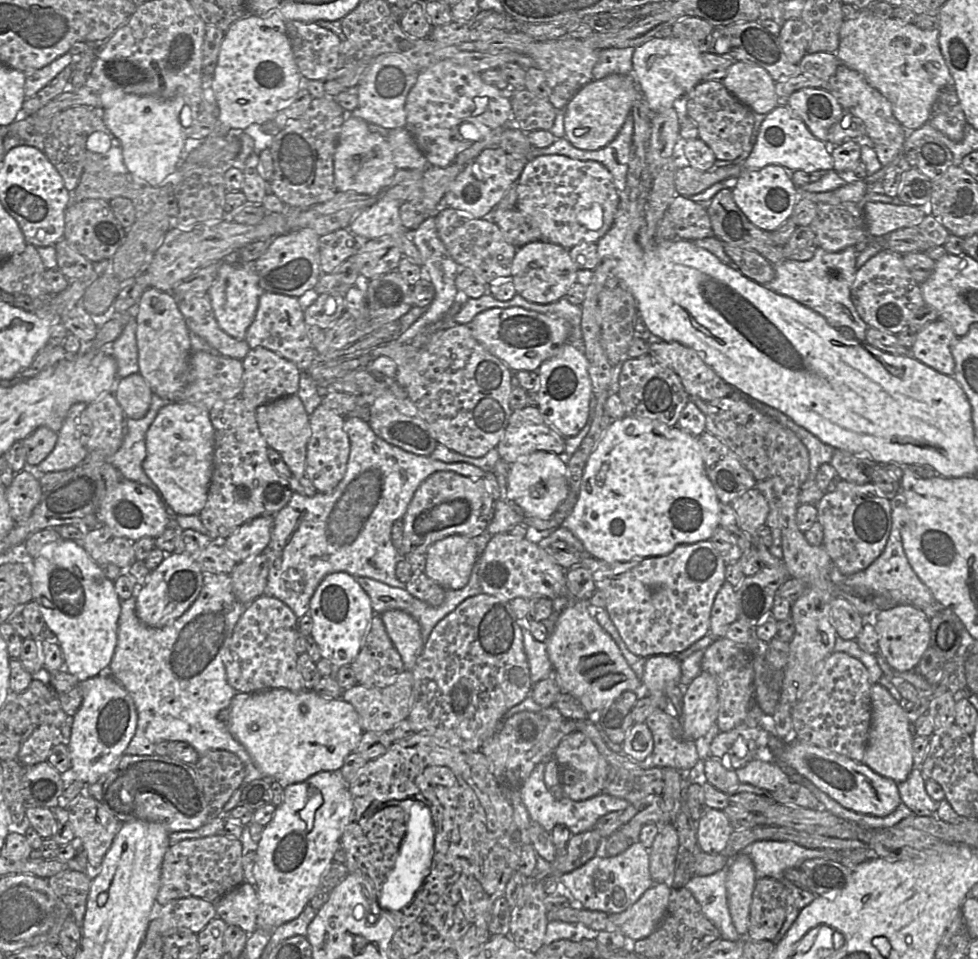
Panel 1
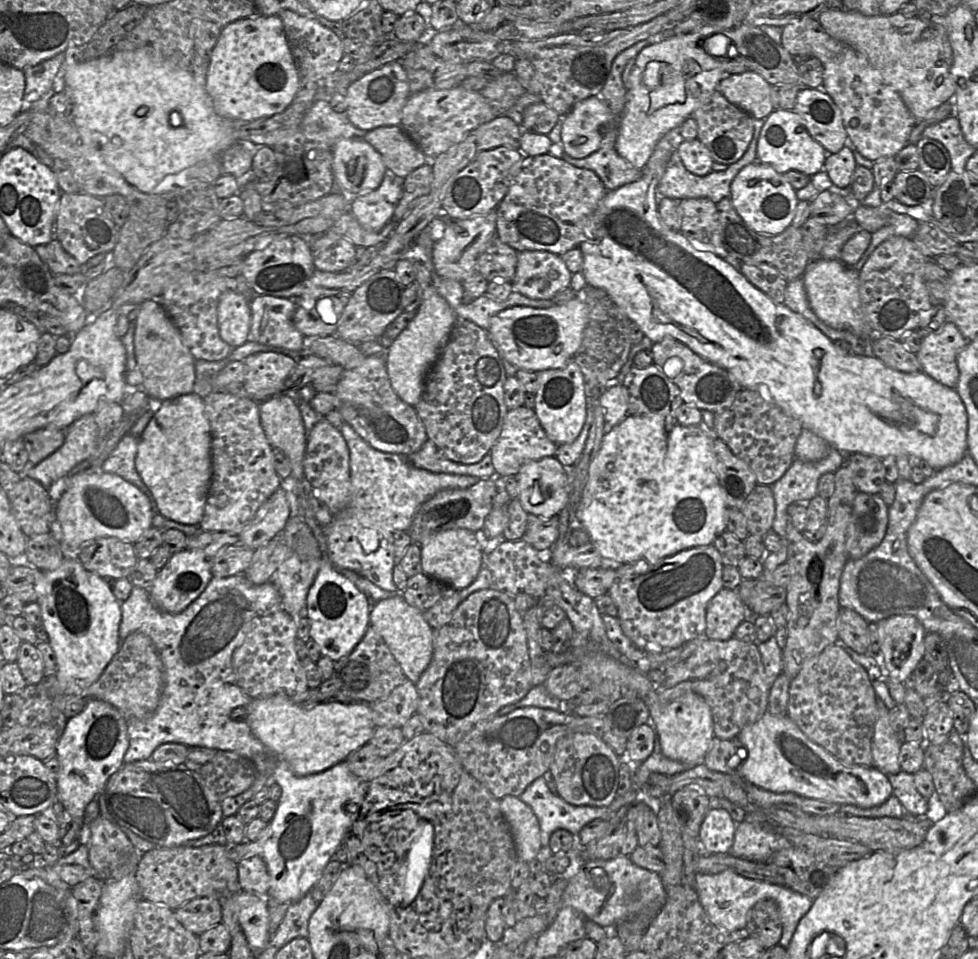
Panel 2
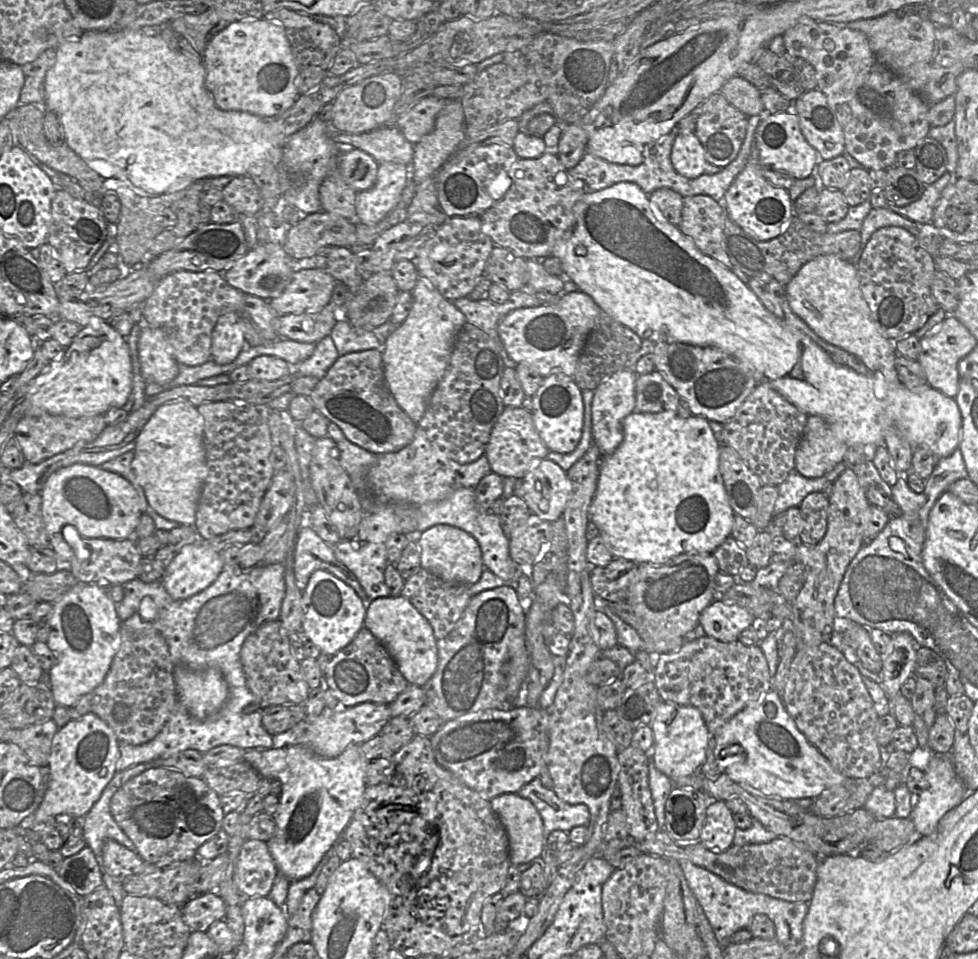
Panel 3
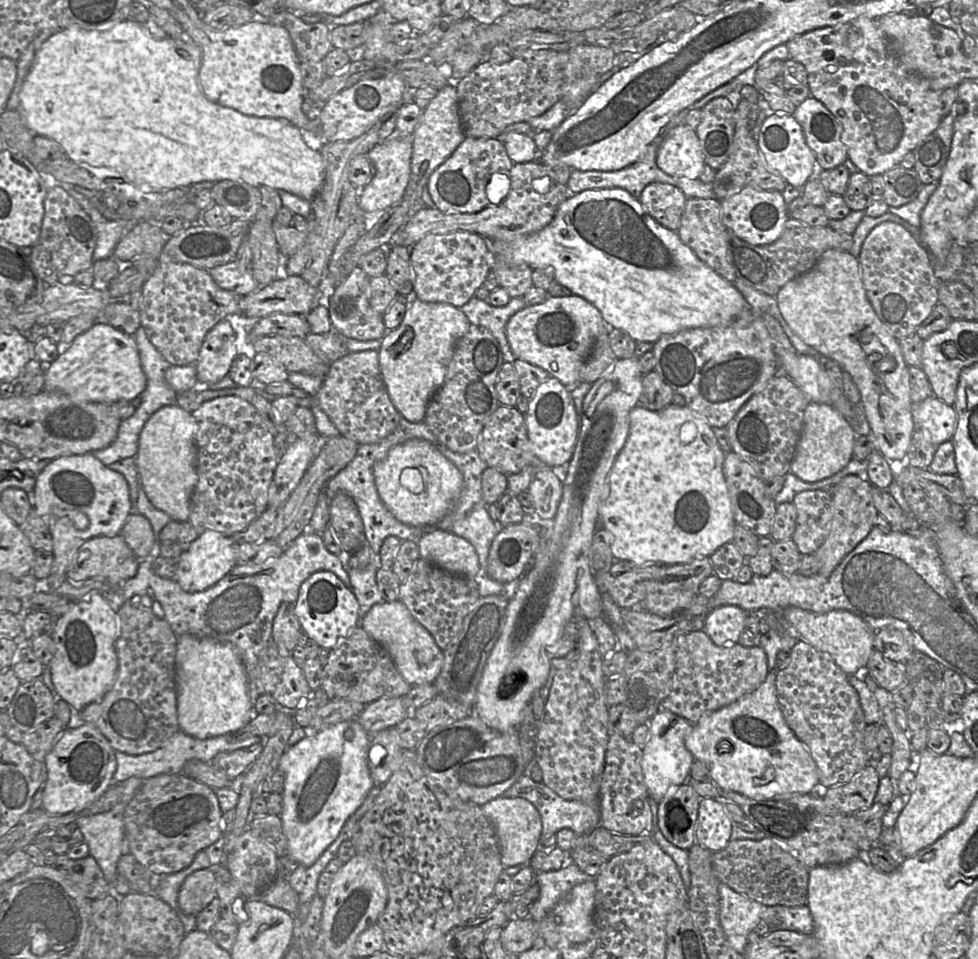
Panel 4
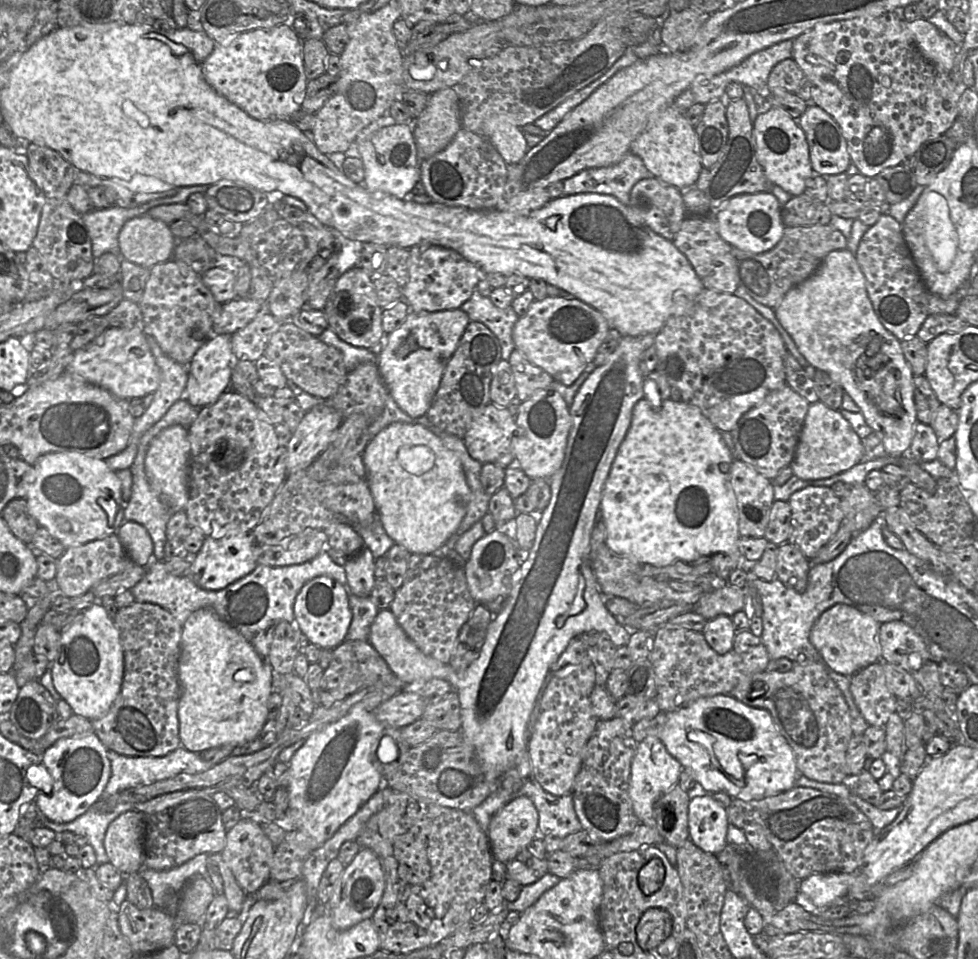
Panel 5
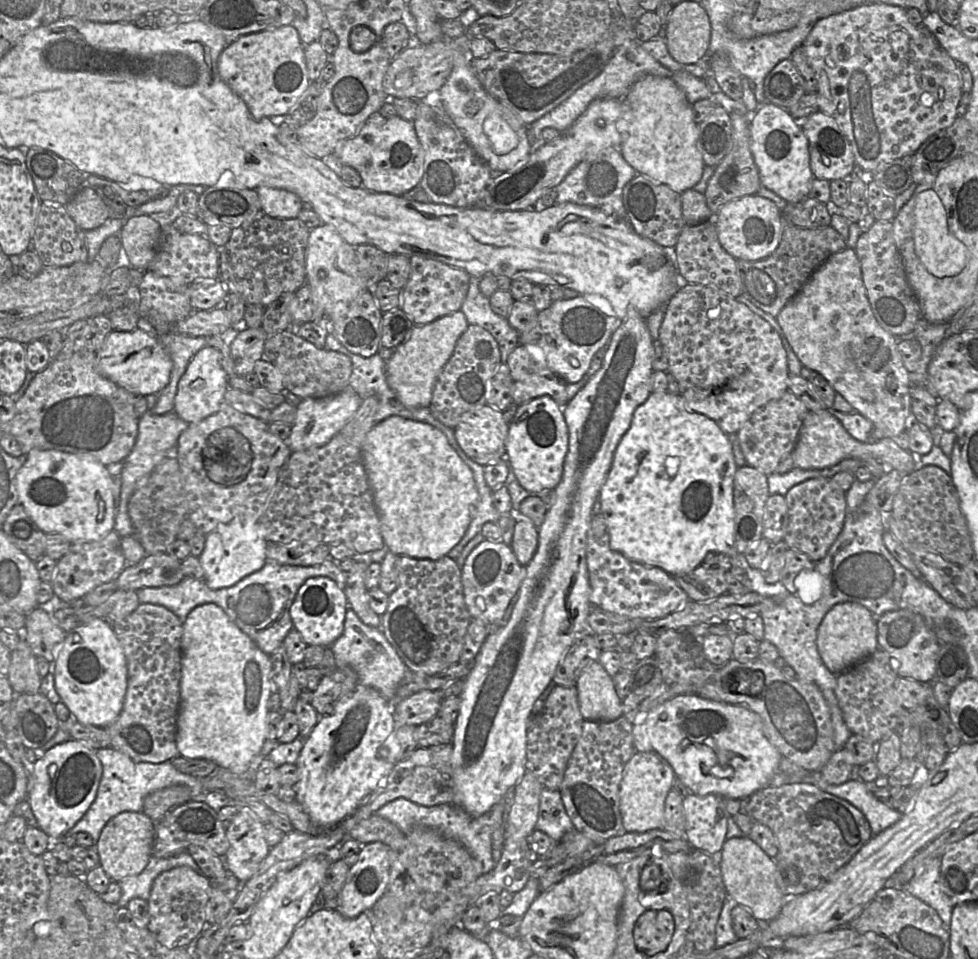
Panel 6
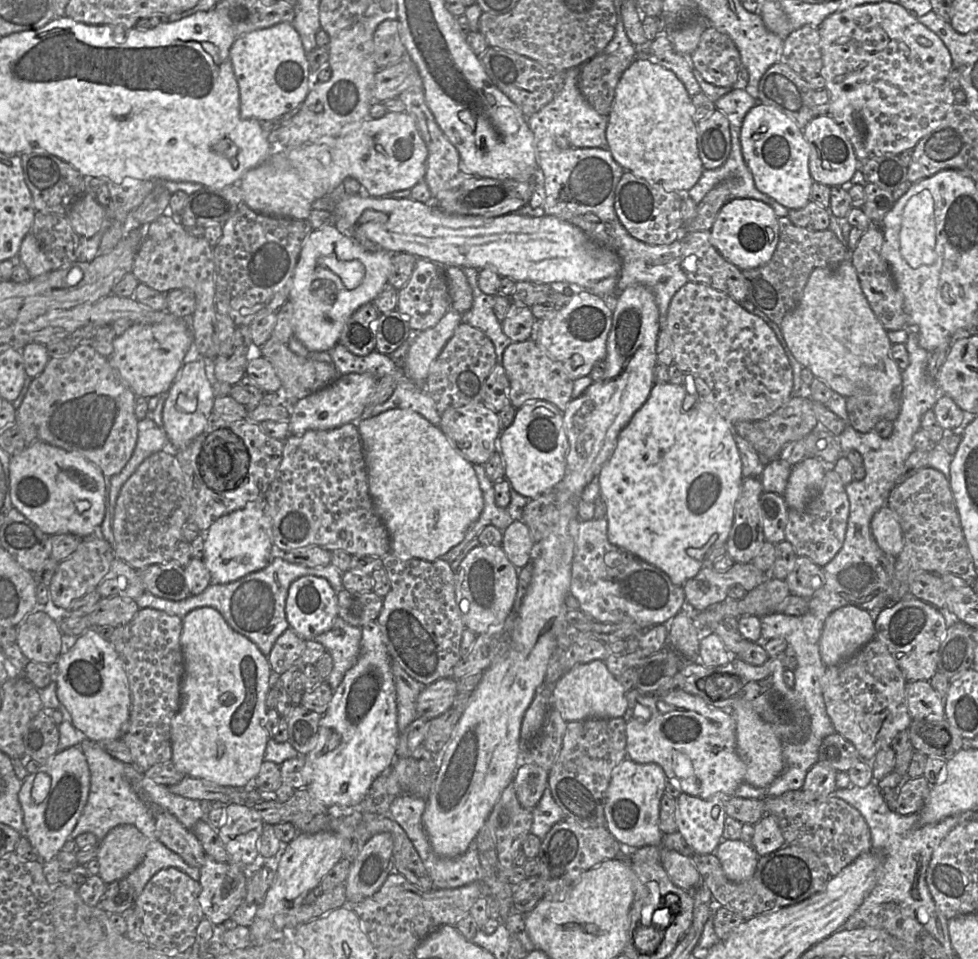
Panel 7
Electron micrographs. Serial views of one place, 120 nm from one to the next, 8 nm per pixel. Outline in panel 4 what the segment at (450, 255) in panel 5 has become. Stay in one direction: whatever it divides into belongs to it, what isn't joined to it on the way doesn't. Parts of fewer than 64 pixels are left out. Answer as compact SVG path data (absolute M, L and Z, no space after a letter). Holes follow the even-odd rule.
M454 231L446 234L428 234L410 249L413 276L413 297L424 302L441 302L460 308L483 285L485 276L491 270L493 254L487 248L487 239L469 231Z

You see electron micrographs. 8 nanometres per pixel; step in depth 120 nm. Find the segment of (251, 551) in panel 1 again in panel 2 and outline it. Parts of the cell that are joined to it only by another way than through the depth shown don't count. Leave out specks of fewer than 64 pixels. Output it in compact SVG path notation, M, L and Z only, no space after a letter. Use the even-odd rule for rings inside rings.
M282 481L281 487L260 506L252 521L239 534L239 543L253 550L258 549L284 530L289 516L290 507L288 503L288 493L284 489Z

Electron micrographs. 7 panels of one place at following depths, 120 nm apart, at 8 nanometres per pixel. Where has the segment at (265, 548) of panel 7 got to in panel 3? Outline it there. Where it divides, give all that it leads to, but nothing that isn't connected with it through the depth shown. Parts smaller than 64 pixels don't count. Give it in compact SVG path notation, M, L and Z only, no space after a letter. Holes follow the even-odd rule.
M198 540L192 544L183 546L165 567L161 583L168 594L175 600L186 599L210 586L224 568L220 552L208 543Z

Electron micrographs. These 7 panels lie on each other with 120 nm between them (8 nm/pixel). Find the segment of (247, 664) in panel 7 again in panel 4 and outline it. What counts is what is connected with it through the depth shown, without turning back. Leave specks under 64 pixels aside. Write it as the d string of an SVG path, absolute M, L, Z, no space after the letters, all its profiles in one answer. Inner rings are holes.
M190 634L178 637L175 684L179 729L197 739L234 733L245 727L255 712L248 689L248 676L238 652L229 644Z

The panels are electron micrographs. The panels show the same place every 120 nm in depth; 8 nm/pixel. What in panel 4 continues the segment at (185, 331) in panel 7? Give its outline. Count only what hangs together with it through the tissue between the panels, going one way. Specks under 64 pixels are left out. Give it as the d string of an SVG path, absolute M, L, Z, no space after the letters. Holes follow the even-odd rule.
M96 322L87 332L78 336L70 347L60 354L45 368L44 389L66 394L78 402L116 404L120 401L132 401L143 394L147 386L147 379L142 369L136 340L113 326Z

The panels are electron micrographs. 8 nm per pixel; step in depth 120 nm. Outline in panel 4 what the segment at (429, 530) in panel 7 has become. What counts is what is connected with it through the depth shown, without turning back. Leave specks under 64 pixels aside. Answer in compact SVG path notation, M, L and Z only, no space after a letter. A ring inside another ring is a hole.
M410 439L393 446L373 469L378 494L393 516L415 527L435 527L458 500L463 477L458 468L429 441Z

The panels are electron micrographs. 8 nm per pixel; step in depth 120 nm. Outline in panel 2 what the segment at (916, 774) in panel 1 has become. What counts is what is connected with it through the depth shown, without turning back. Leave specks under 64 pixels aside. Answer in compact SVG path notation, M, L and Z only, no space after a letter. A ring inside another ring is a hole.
M904 771L898 774L887 775L893 789L893 794L898 798L906 814L924 815L928 811L928 800L916 789L914 774Z

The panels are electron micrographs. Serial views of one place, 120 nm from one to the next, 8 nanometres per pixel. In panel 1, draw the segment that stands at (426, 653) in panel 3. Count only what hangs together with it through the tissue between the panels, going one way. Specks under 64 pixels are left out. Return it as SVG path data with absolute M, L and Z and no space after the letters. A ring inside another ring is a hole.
M389 610L380 617L404 668L412 671L425 644L418 622L401 610Z

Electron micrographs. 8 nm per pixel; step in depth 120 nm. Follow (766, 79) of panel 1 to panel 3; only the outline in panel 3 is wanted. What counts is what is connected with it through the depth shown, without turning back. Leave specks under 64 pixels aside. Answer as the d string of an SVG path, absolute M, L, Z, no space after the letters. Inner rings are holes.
M738 74L726 81L721 94L733 107L748 117L761 115L764 111L760 90Z

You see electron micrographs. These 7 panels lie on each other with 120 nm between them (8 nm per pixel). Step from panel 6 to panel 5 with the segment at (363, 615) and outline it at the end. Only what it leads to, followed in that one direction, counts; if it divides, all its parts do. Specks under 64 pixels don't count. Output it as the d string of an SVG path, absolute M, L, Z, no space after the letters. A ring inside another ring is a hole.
M368 548L348 558L344 566L348 589L358 597L370 597L375 583L375 558Z

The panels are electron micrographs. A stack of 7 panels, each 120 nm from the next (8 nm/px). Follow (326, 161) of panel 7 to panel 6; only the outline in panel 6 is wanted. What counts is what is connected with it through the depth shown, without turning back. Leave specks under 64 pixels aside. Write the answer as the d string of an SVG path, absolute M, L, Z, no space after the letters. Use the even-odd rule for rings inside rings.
M396 115L382 125L365 122L355 135L344 141L340 160L358 171L364 189L401 196L420 184L424 151L413 123ZM261 186L255 189L261 203L261 210L272 218L297 218L302 210L303 201L294 193Z

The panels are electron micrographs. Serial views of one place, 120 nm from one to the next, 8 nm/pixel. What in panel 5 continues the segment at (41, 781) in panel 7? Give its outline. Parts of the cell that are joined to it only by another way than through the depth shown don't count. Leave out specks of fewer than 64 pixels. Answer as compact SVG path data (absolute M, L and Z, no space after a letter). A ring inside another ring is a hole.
M95 732L59 739L45 750L41 763L51 777L51 784L34 799L39 815L55 823L68 823L83 815L98 801L111 775L107 751Z

